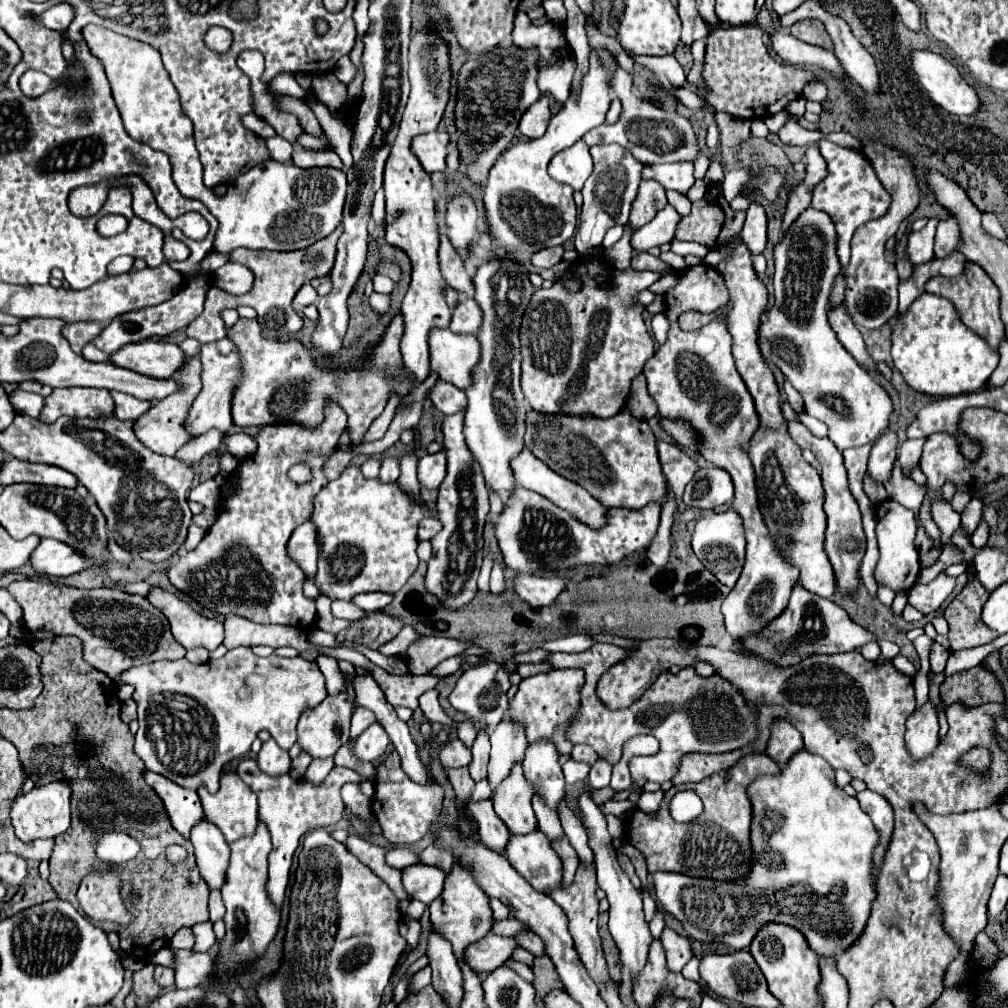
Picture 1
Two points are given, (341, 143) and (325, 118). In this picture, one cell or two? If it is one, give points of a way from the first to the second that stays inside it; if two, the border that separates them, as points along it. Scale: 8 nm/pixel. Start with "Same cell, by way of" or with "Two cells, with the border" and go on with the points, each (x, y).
Same cell, by way of (334, 131)

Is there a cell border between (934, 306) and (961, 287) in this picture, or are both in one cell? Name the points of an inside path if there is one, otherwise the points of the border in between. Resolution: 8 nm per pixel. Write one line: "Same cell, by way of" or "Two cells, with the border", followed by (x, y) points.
Two cells, with the border (924, 292), (948, 299), (955, 306), (961, 323), (964, 323), (973, 333), (979, 334), (989, 344), (989, 347), (998, 350)

